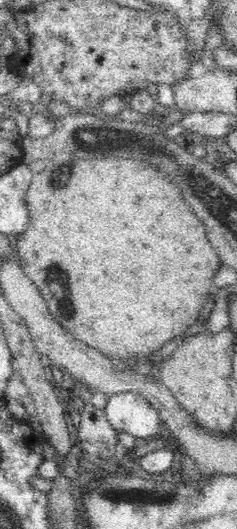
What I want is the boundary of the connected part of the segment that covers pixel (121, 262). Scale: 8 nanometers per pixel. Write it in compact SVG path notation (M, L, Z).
M58 152L52 156L46 166L33 175L32 182L26 191L26 206L30 217L27 229L19 234L16 241L16 260L23 268L24 274L34 282L46 301L50 314L65 329L78 340L92 348L97 348L110 359L128 360L128 358L146 357L160 350L174 336L184 332L192 322L196 323L202 304L208 298L209 290L213 287L215 272L221 265L221 260L212 248L205 224L192 212L189 204L183 199L181 190L170 182L161 170L154 168L144 160L130 158L78 158L69 152Z

